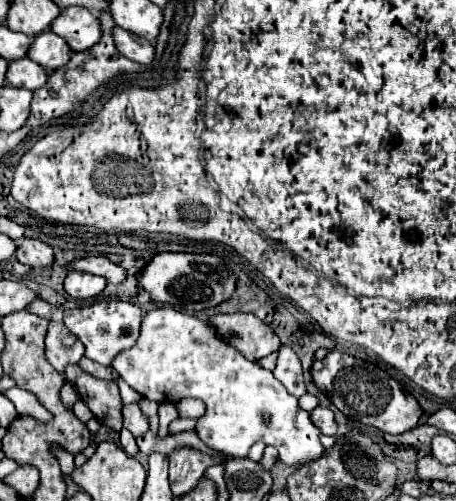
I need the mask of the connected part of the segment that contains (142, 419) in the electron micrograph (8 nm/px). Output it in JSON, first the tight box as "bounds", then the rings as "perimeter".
{"bounds":[122,404,149,438],"perimeter":[[[126,404],[122,409],[123,427],[128,428],[135,438],[141,436],[149,430],[148,416],[140,410],[140,406],[134,404]]]}

